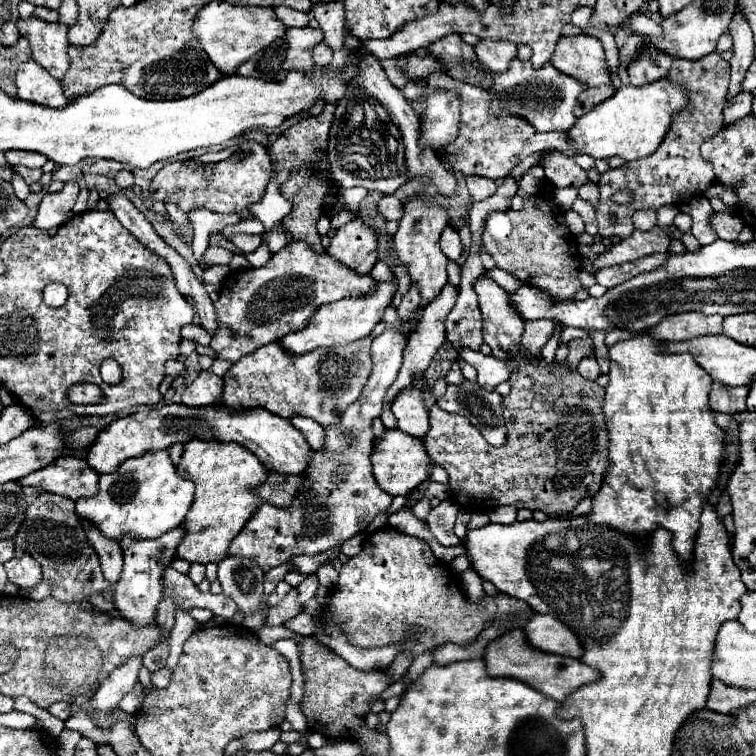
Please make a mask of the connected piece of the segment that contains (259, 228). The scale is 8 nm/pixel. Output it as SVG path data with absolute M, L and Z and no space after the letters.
M253 218L253 220L243 220L237 224L231 224L231 226L223 228L221 234L225 234L227 240L231 240L233 234L263 234L263 230L265 230L265 226L257 218Z

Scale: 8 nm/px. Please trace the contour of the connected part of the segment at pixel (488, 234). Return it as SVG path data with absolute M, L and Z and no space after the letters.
M539 194L537 200L525 200L523 210L493 212L485 220L483 246L493 256L497 268L507 270L523 284L537 286L551 294L553 302L565 302L581 288L577 272L581 268L581 254L577 240L565 224L565 212L555 202L555 196Z

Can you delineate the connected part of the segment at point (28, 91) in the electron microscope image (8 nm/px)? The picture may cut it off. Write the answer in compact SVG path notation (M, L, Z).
M29 60L23 62L17 70L17 96L29 102L37 102L49 108L63 108L67 104L67 98L63 94L63 86L59 80L55 80L47 70L43 70L37 62Z

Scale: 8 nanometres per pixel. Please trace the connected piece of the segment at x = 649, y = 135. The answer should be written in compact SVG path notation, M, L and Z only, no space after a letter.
M659 78L659 82L651 82L647 86L623 84L609 100L577 118L575 126L567 134L579 152L593 158L621 156L627 162L639 160L657 150L667 136L675 114L679 114L683 106L687 106L687 94L683 86L675 86L669 78Z

